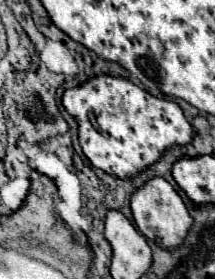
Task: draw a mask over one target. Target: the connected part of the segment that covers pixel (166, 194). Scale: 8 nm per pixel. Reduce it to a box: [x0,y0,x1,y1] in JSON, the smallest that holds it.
[130,177,192,249]

